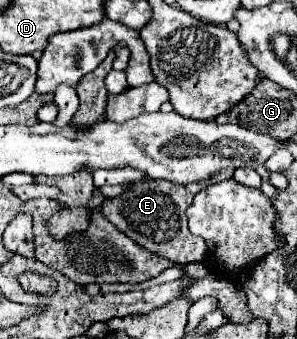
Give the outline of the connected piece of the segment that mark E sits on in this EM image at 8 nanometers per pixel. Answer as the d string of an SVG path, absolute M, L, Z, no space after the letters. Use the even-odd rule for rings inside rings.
M223 169L210 180L203 182L191 182L191 184L173 184L167 180L151 180L143 178L139 182L133 182L131 188L117 198L109 198L101 204L103 216L123 234L133 238L139 246L167 258L175 260L175 264L189 264L189 262L201 262L207 254L207 244L203 238L195 238L187 228L185 210L191 204L193 196L207 188L211 183L221 182L233 177L234 169Z

